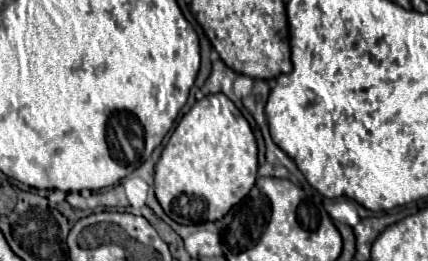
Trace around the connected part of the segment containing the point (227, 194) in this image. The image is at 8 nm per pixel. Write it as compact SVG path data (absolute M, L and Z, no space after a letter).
M209 94L179 120L155 166L155 194L165 214L179 224L223 218L257 178L257 144L249 122L225 94Z

